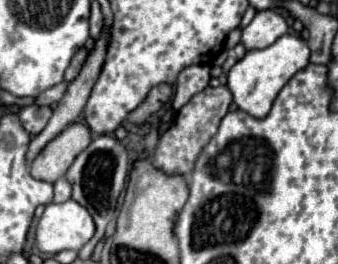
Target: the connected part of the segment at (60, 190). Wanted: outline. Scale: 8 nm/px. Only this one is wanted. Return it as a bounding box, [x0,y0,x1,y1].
[53,179,71,203]

